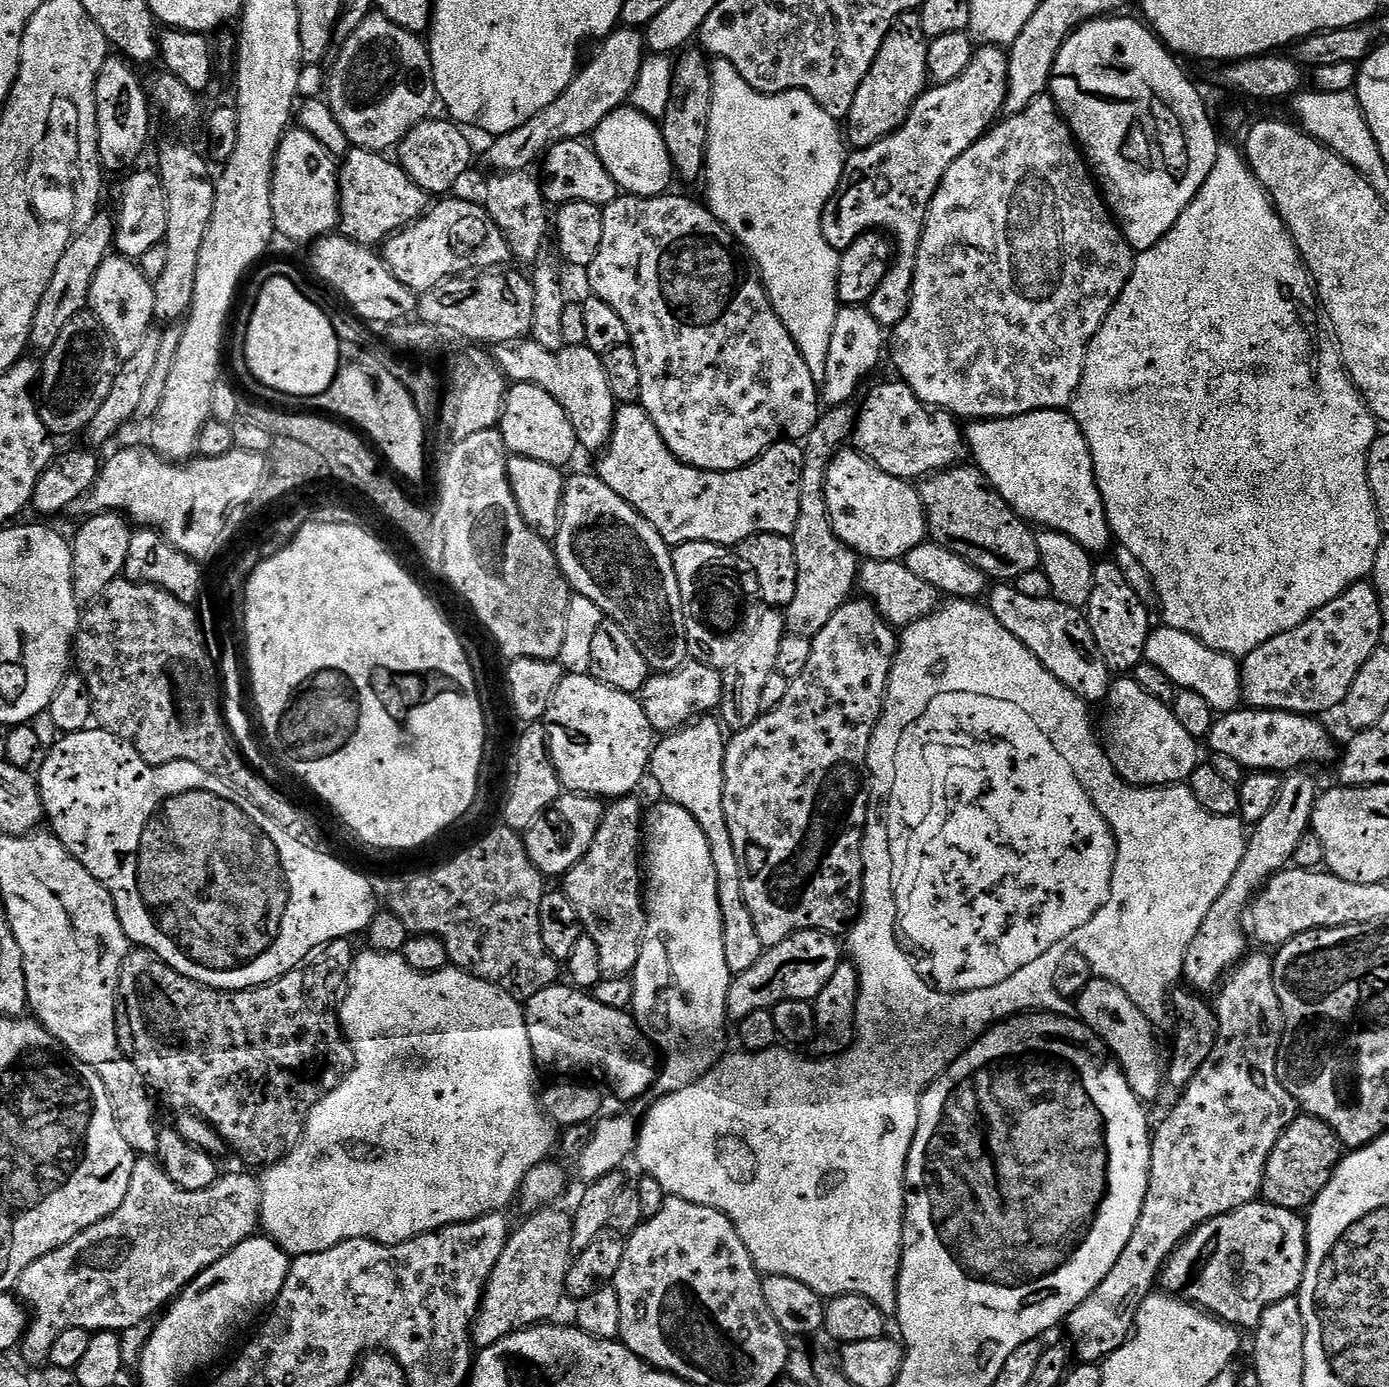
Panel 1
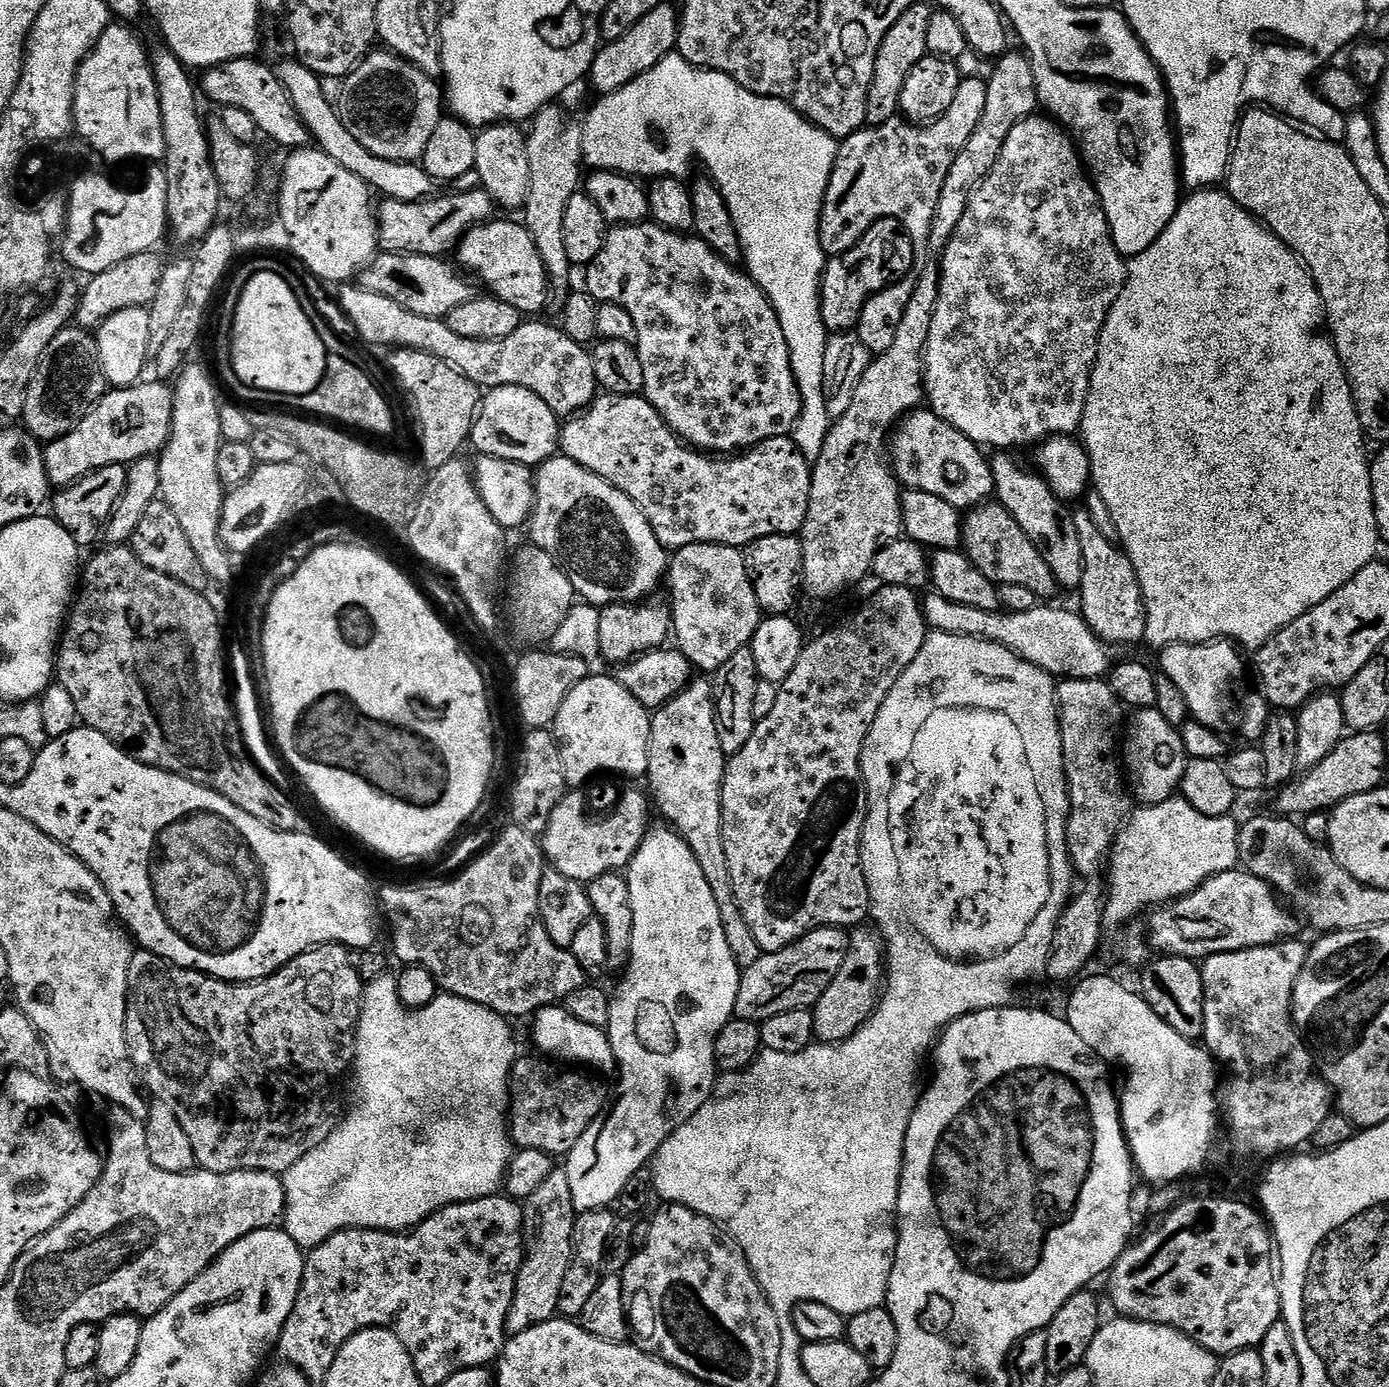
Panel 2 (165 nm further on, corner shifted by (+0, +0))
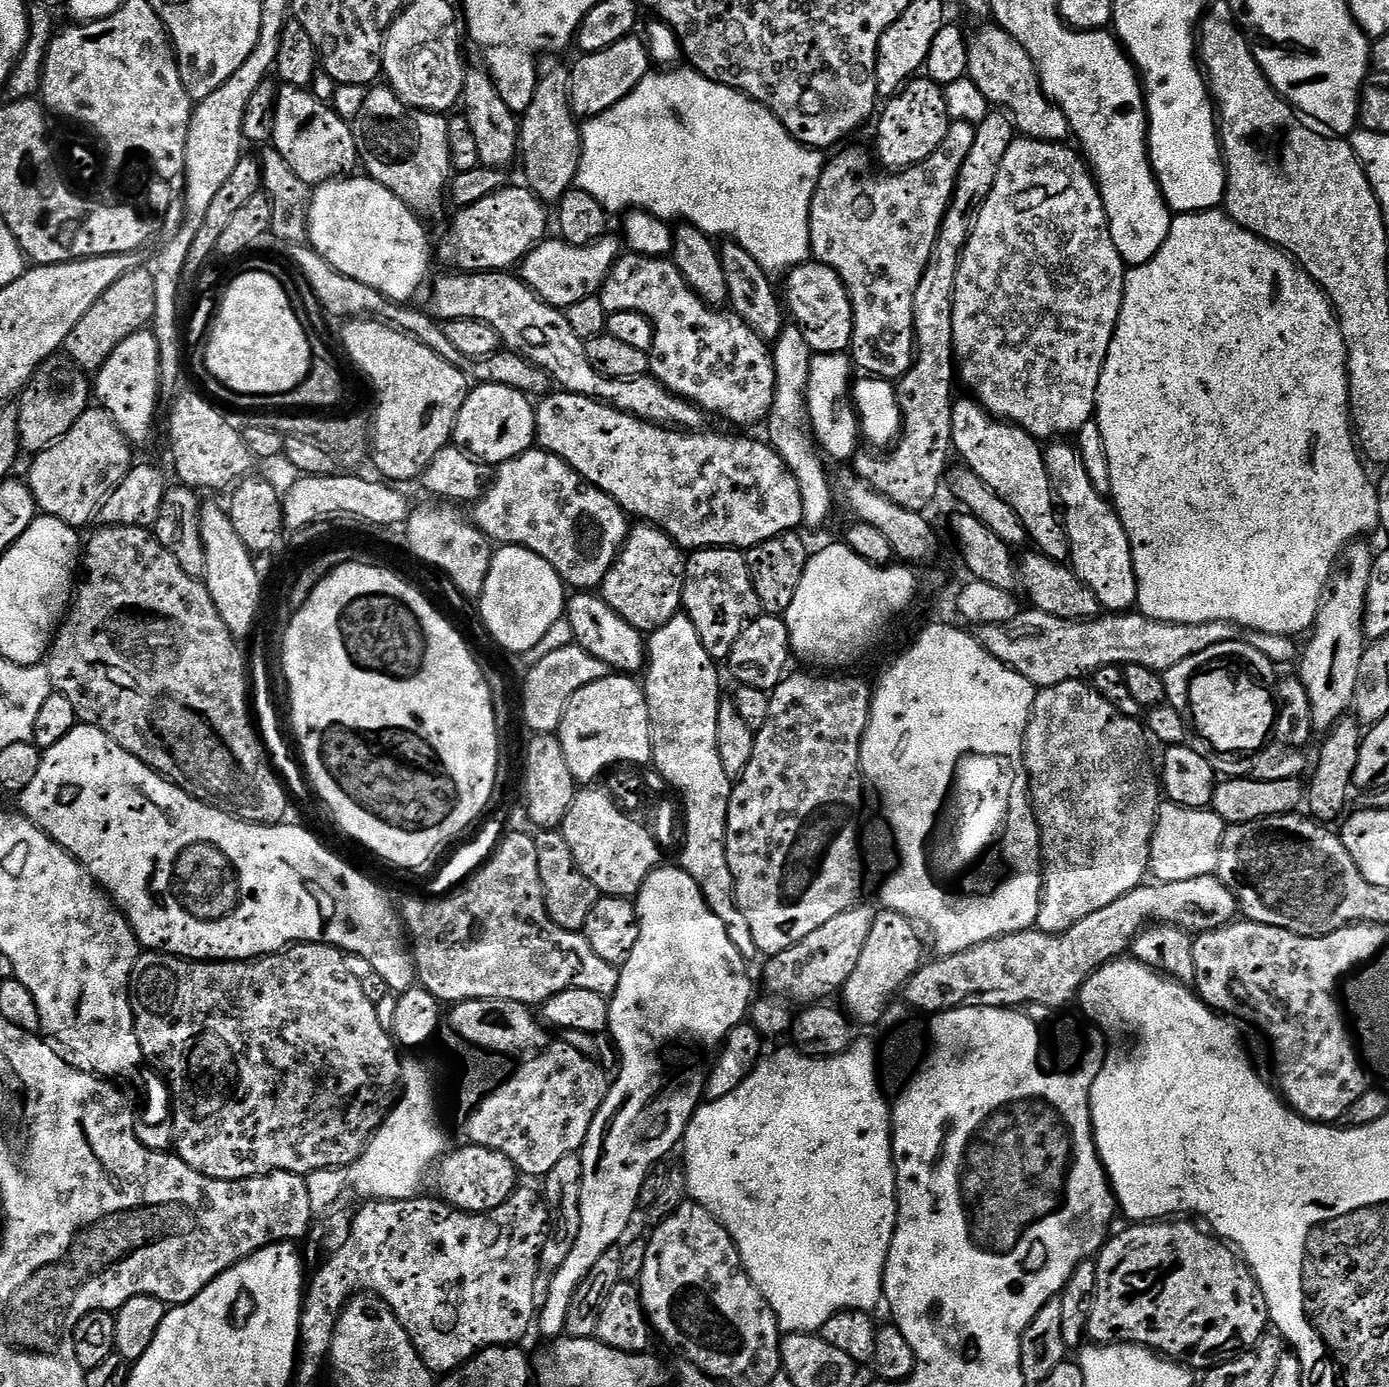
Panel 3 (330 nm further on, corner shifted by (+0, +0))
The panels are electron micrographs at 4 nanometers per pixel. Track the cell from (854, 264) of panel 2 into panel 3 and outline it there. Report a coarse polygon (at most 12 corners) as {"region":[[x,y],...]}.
{"region":[[805,262],[783,280],[787,315],[817,356],[847,353],[854,314],[840,275]]}

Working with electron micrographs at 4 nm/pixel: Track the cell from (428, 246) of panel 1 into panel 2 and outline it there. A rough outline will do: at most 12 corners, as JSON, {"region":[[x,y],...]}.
{"region":[[493,218],[455,249],[497,300],[536,318],[550,304],[523,223]]}

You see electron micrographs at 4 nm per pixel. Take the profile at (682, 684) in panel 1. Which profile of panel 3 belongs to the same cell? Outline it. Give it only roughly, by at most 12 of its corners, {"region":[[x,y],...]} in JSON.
{"region":[[603,596],[566,604],[575,643],[613,673],[643,673],[645,633]]}

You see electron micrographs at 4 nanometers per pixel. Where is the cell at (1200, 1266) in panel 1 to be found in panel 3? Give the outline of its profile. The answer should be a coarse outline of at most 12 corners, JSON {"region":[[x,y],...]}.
{"region":[[1133,1223],[1096,1260],[1092,1344],[1207,1370],[1260,1343],[1235,1247]]}

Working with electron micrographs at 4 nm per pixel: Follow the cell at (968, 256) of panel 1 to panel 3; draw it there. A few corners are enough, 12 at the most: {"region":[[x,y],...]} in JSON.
{"region":[[1013,139],[954,286],[959,379],[1093,419],[1126,265],[1085,161]]}

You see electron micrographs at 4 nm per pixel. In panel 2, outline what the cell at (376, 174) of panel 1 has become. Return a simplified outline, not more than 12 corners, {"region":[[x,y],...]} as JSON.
{"region":[[476,187],[381,199],[379,251],[444,258],[493,219]]}

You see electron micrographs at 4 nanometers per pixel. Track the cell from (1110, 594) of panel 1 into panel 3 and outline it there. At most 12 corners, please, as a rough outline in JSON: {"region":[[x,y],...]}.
{"region":[[1076,446],[1044,461],[1070,567],[1101,609],[1137,607],[1130,538]]}

